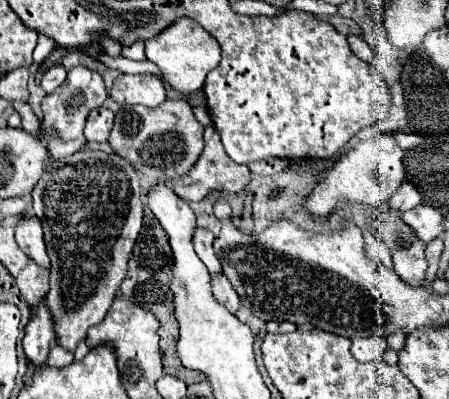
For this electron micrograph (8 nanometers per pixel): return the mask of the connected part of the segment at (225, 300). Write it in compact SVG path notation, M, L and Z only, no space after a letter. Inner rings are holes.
M215 275L211 279L213 279L213 295L217 295L217 301L223 303L235 315L241 309L241 299L233 289L233 285L229 283L229 279L225 279L223 275Z

